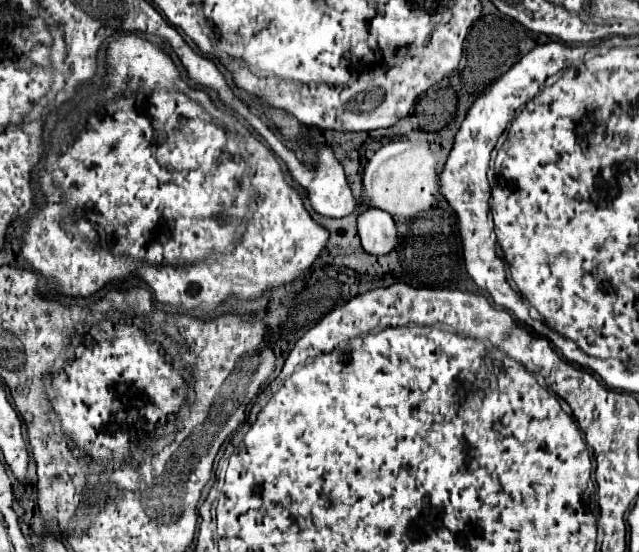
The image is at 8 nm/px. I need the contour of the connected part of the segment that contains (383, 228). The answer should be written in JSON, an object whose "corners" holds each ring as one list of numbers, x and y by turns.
{"corners":[[376,207,358,215,358,235,362,239,362,247,372,255,386,255,396,247,394,219]]}

